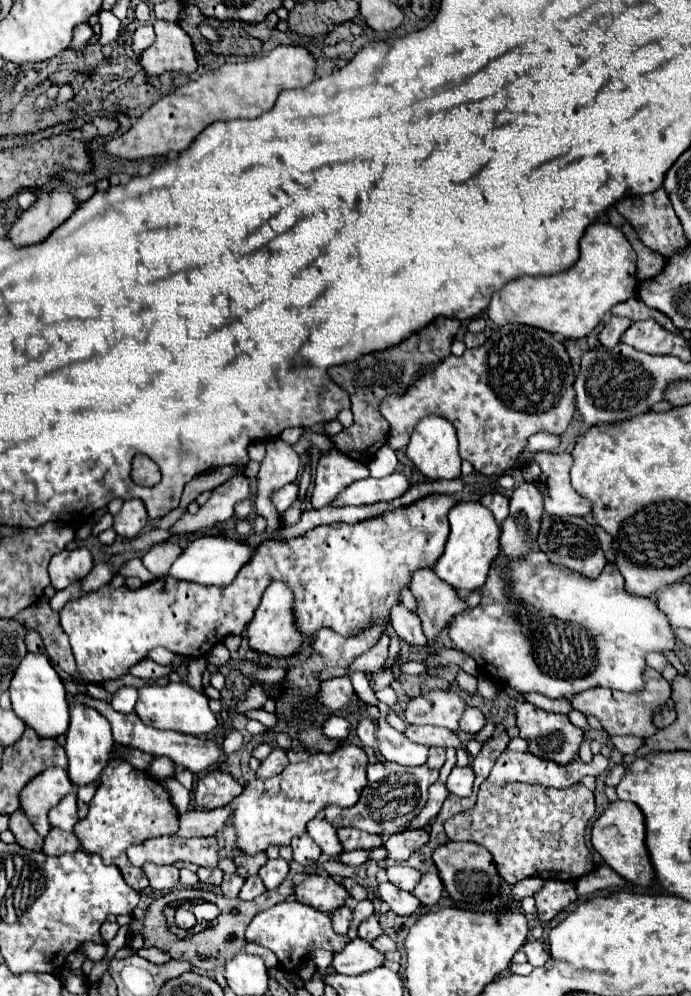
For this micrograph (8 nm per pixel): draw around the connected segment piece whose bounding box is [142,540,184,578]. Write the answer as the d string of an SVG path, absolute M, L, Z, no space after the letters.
M162 542L162 544L156 544L152 546L146 554L144 554L144 566L152 572L154 578L160 578L160 576L166 576L170 566L174 564L174 560L182 554L184 550L176 544L176 542Z

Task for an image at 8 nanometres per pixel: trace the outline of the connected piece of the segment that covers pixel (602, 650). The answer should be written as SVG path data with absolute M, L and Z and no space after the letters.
M540 550L530 552L528 558L520 558L518 564L500 554L492 564L490 578L480 590L484 594L484 606L458 614L448 634L458 650L476 660L482 674L500 680L520 694L540 692L548 698L570 698L596 686L636 692L644 688L644 656L648 652L674 650L674 632L668 618L650 598L628 594L622 574L614 564L606 564L604 572L596 580L590 580L574 570L552 564Z

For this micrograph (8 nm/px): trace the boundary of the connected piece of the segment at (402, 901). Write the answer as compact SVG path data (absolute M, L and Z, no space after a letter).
M390 882L380 884L378 894L390 906L390 910L398 916L412 916L420 910L420 900L418 898L414 898L410 892L404 892L404 890L396 888Z

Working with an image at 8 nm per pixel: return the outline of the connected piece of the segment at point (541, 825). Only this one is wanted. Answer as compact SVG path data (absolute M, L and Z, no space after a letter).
M484 782L478 790L476 804L452 816L444 828L450 840L470 840L488 848L500 876L508 884L530 876L568 882L590 874L594 868L584 840L594 810L594 794L584 784L556 790L532 784L494 786Z

